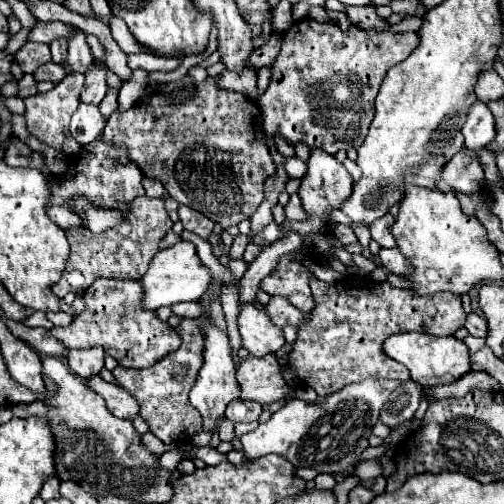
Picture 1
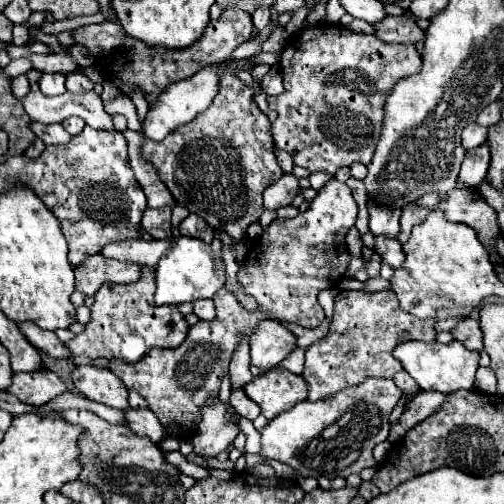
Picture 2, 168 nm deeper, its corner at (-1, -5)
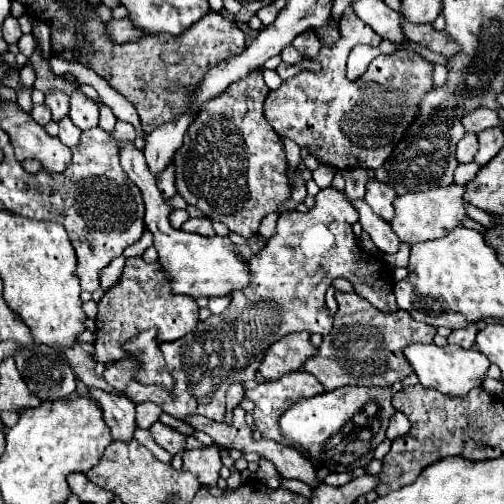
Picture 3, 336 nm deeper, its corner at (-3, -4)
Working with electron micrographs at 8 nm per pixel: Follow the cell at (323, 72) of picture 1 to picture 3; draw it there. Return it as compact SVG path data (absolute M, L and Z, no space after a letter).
M347 7L339 23L339 39L333 45L323 45L319 49L319 57L311 57L311 61L321 63L321 71L299 71L295 77L283 81L283 85L271 91L265 99L265 117L269 117L273 129L279 135L295 141L301 149L307 149L309 155L315 157L321 165L331 165L335 169L377 169L391 155L393 147L397 145L397 139L401 139L405 127L409 125L409 119L417 115L417 103L421 101L421 95L429 91L429 87L433 85L433 65L417 53L403 49L391 55L379 55L371 61L369 69L357 81L349 81L345 71L347 55L359 43L373 45L369 41L371 37L377 37L377 33L369 29L365 23L361 23L361 19L353 15L353 9Z

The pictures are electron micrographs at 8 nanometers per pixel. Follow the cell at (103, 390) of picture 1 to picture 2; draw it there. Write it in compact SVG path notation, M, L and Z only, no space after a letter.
M129 408L125 412L125 418L127 418L127 428L131 428L135 434L149 436L155 444L159 444L165 438L165 428L151 410Z

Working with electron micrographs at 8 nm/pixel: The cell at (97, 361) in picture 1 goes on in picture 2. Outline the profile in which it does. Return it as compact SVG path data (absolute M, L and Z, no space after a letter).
M77 366L73 370L73 384L89 400L95 400L119 410L129 408L129 402L127 402L129 392L109 368Z

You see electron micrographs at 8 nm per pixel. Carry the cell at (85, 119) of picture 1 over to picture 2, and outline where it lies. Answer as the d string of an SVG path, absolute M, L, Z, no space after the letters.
M71 116L71 118L63 120L63 122L61 122L61 126L63 126L71 136L77 136L77 134L85 128L85 122L83 122L79 116Z

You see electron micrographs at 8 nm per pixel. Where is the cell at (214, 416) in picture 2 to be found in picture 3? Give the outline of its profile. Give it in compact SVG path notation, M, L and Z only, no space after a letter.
M215 443L183 453L183 469L193 473L201 485L215 485L221 465L219 447Z

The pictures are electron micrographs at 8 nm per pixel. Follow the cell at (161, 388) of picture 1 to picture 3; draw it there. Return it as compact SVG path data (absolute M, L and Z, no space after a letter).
M333 187L319 191L317 203L311 211L289 211L279 215L277 233L269 237L265 247L247 261L251 283L245 289L231 293L231 305L223 311L223 315L211 315L185 337L159 345L167 361L167 371L175 379L171 391L163 385L137 383L133 377L139 365L133 359L109 363L103 379L113 389L123 391L133 403L153 401L177 419L203 415L213 421L225 421L227 387L235 381L243 383L253 379L269 345L293 331L321 335L331 331L333 319L325 307L325 291L337 277L347 279L355 292L377 309L397 311L391 269L379 257L369 257L363 249L359 249L351 231L357 217L359 213L345 193Z

